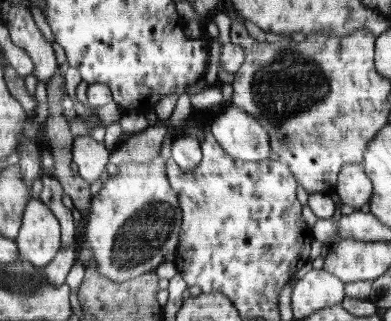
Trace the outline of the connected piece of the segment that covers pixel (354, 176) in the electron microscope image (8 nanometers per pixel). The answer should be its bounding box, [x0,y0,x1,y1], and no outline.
[333,164,372,209]

